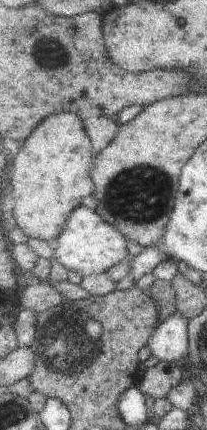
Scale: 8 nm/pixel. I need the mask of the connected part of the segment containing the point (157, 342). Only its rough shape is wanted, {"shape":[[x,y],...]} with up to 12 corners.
{"shape":[[177,311],[148,343],[161,362],[189,353],[188,321]]}

